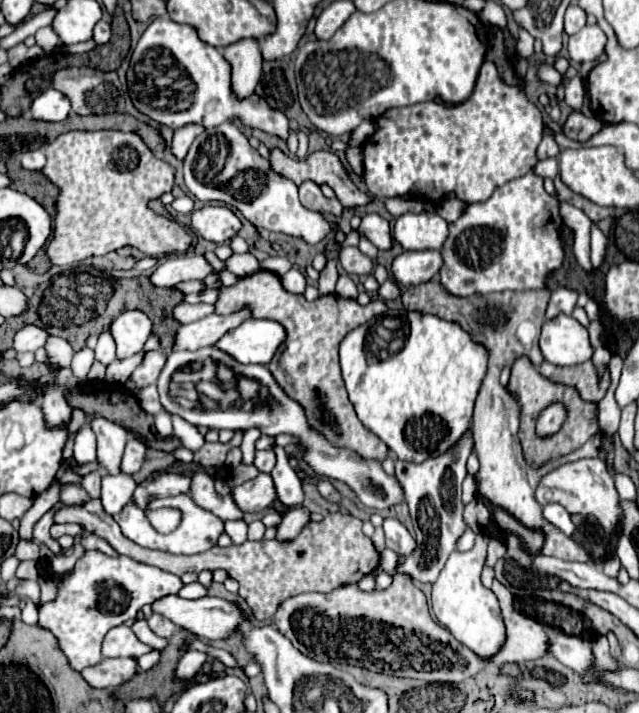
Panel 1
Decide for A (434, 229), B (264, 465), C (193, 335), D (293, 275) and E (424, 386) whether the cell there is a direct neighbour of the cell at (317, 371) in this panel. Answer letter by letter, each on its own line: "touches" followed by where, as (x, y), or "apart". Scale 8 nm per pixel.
A: apart
B: apart
C: touches (236, 310)
D: touches (287, 290)
E: touches (347, 392)

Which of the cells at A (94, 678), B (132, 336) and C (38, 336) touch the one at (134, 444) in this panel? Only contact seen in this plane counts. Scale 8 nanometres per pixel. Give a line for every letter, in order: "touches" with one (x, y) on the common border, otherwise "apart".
A: apart
B: apart
C: apart

